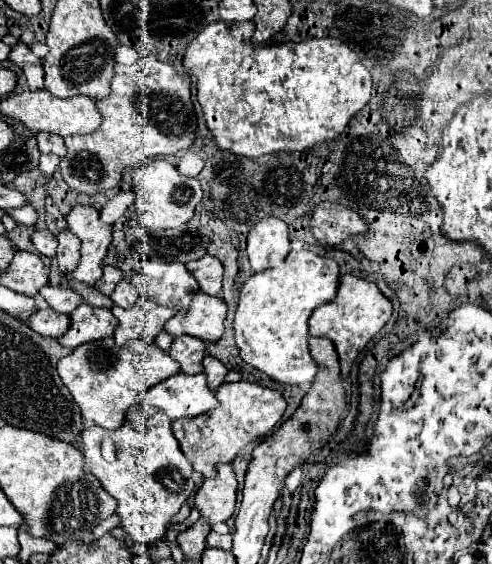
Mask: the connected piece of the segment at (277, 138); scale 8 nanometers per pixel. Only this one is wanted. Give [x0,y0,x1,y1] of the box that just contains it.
[183,20,371,158]

